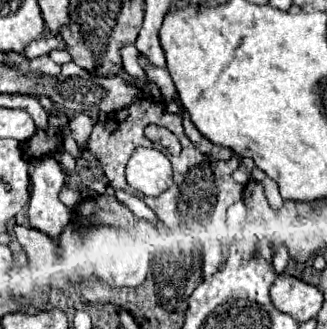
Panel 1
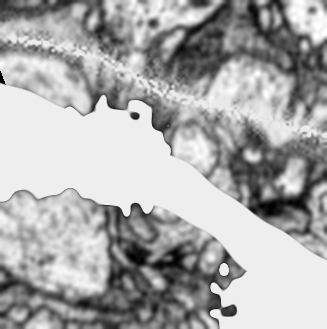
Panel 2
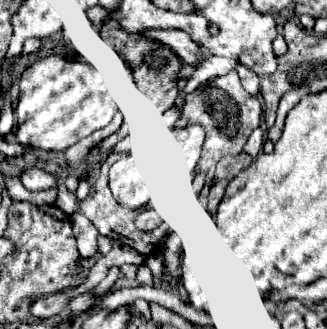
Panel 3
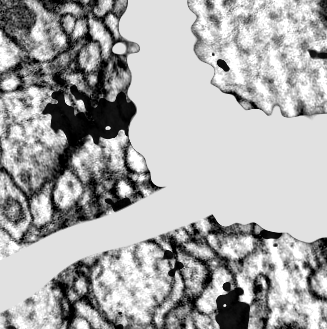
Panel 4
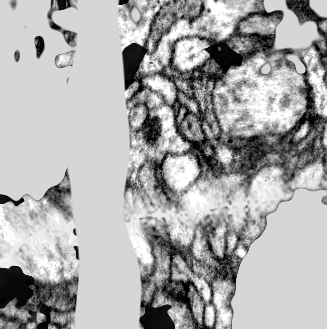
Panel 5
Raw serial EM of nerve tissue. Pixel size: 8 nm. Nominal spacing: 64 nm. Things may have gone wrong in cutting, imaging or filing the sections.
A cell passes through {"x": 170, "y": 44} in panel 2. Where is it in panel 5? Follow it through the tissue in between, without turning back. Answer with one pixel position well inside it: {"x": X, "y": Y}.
{"x": 187, "y": 55}

